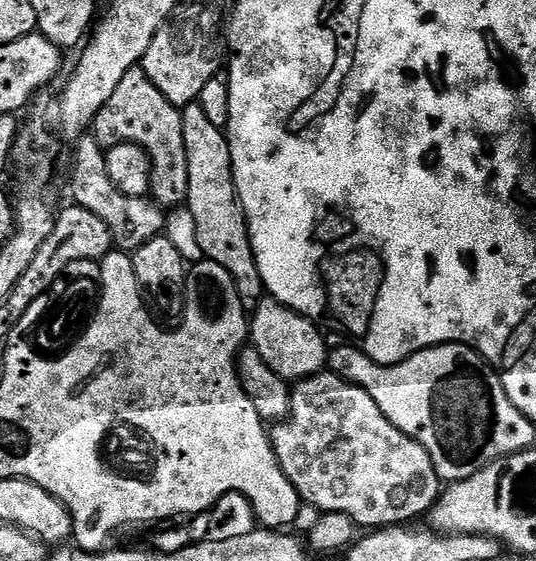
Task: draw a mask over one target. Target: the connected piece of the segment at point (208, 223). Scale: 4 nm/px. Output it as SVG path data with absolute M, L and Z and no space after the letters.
M199 103L183 106L182 112L182 135L186 139L188 164L186 209L192 212L192 221L196 224L196 241L207 260L230 271L245 310L251 311L262 299L265 287L252 254L244 211L236 197L232 156L225 130L214 127L214 123L206 119L206 111L202 111Z

